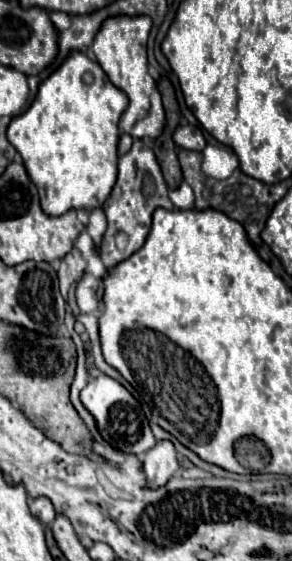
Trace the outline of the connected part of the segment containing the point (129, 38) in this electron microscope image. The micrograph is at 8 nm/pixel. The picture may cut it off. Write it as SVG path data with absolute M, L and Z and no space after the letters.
M117 16L105 20L95 36L93 52L99 66L105 70L107 78L127 94L129 108L123 112L119 128L133 138L155 140L165 128L165 110L161 104L161 94L155 80L147 72L147 36L151 32L149 16Z

